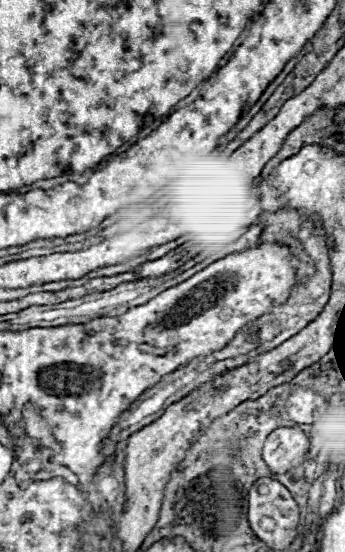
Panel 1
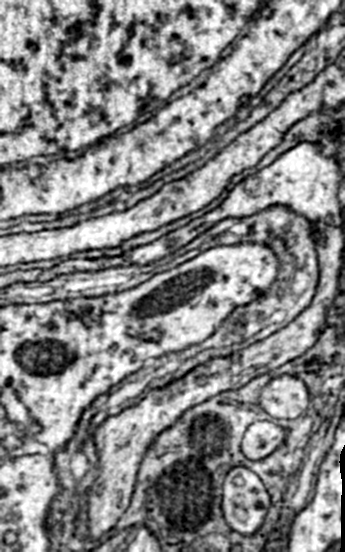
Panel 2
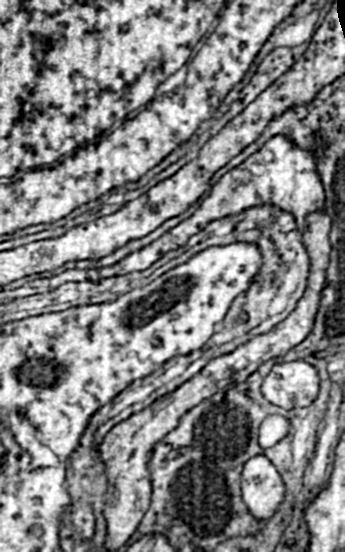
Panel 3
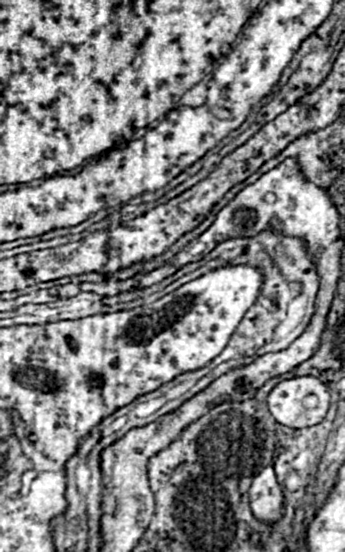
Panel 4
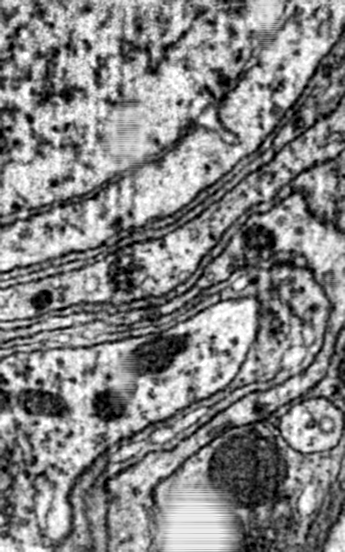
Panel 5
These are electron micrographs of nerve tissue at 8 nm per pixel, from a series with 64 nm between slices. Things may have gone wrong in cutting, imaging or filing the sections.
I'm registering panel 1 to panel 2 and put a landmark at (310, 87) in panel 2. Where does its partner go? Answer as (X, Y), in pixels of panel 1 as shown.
(308, 92)

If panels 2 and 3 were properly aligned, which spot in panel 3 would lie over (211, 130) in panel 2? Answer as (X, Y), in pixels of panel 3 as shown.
(191, 127)

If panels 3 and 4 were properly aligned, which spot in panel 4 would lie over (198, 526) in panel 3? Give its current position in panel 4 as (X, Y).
(203, 539)

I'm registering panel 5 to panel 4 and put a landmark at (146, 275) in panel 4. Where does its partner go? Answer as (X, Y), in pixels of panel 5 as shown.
(161, 300)

